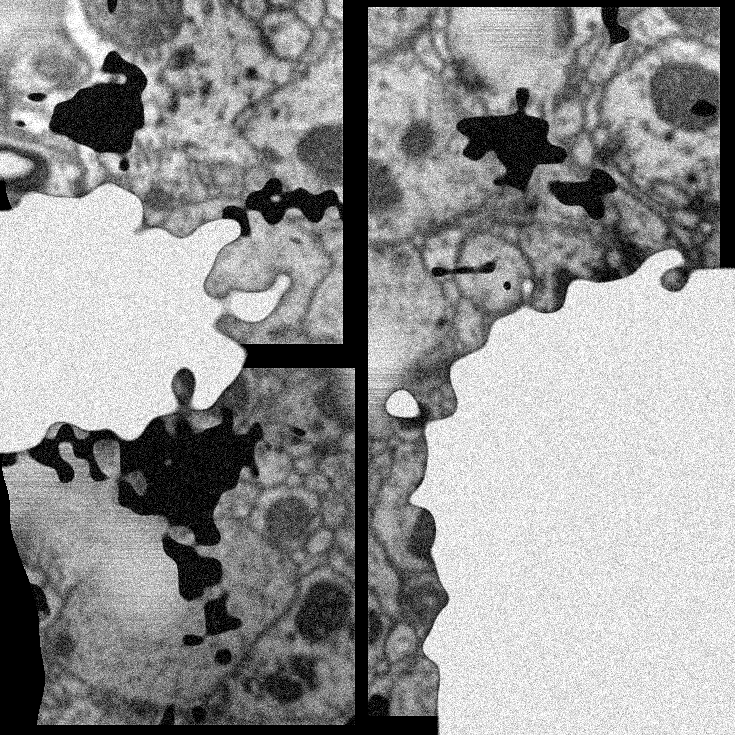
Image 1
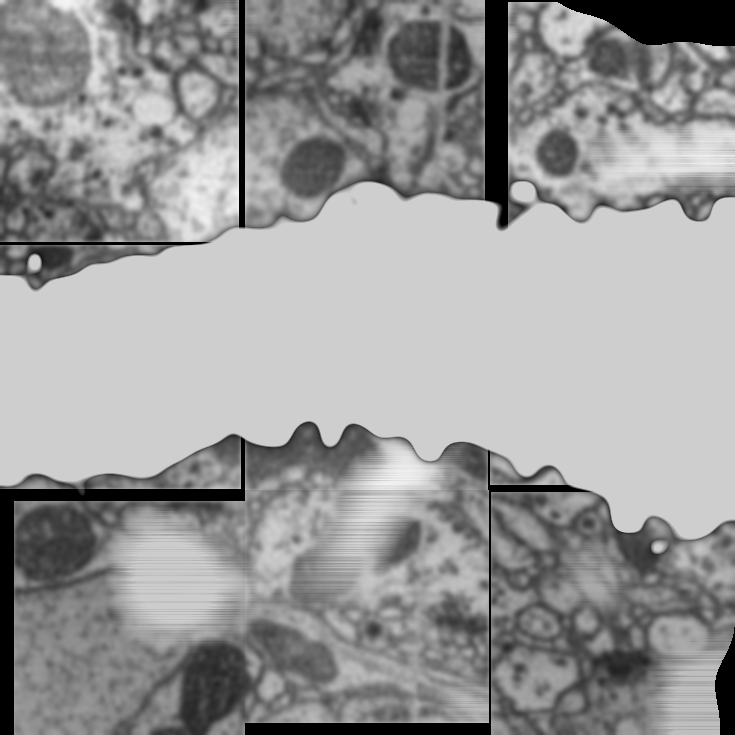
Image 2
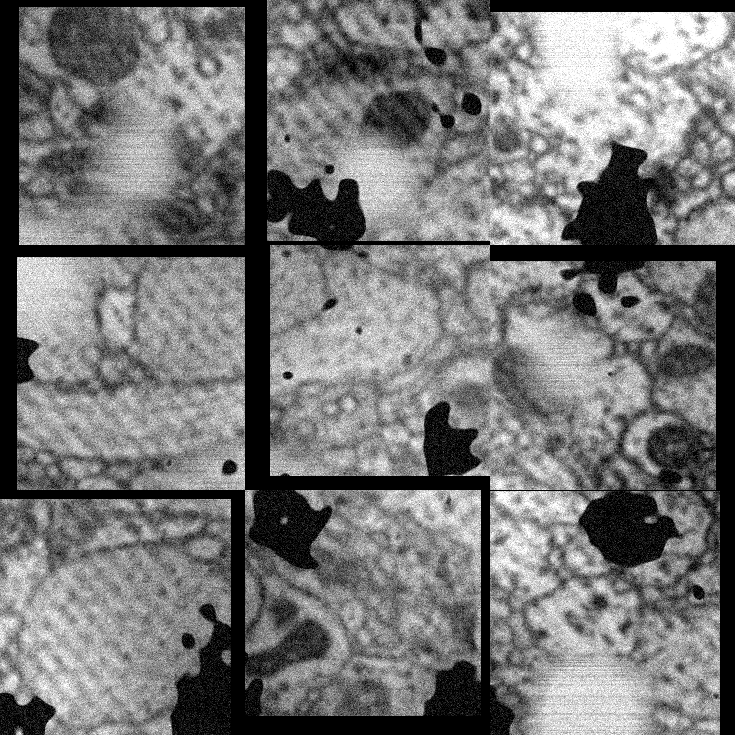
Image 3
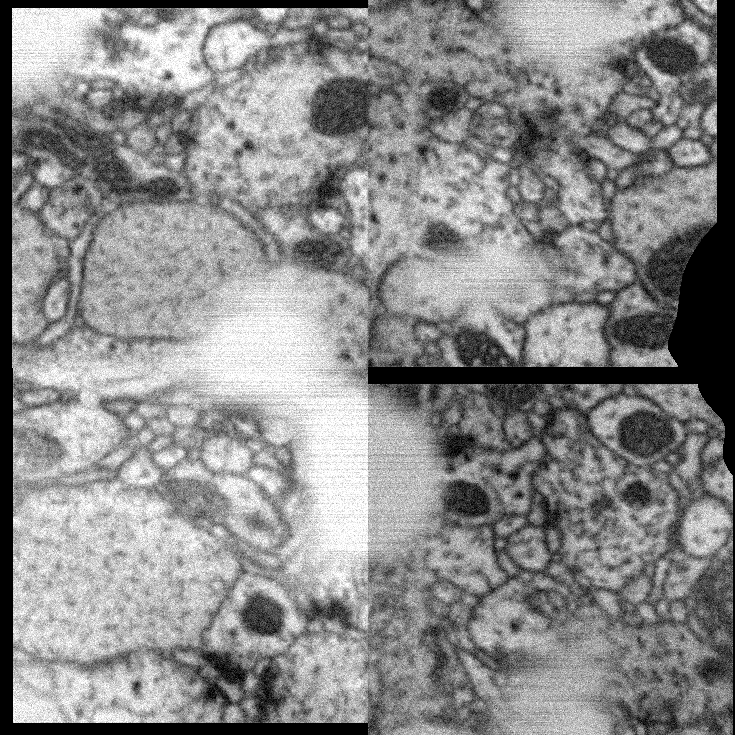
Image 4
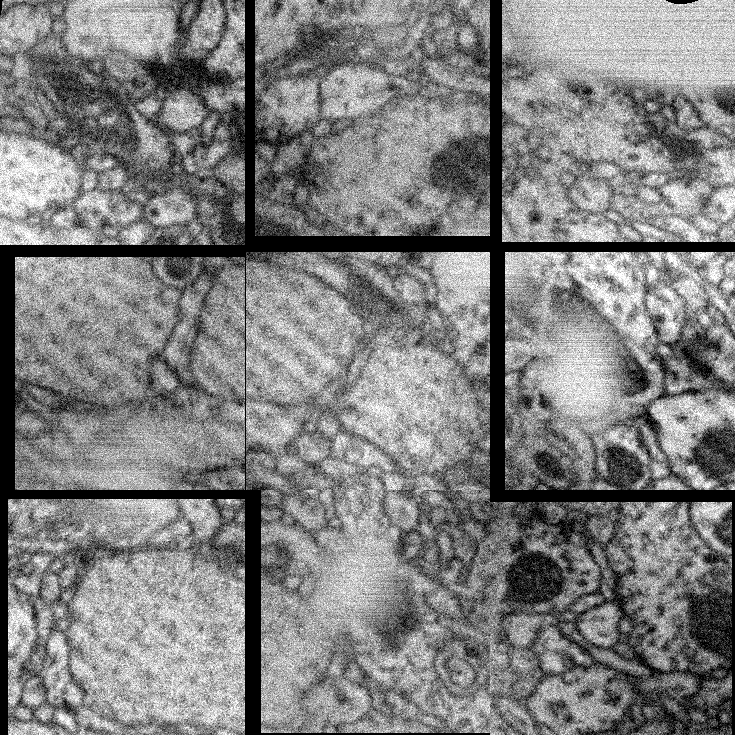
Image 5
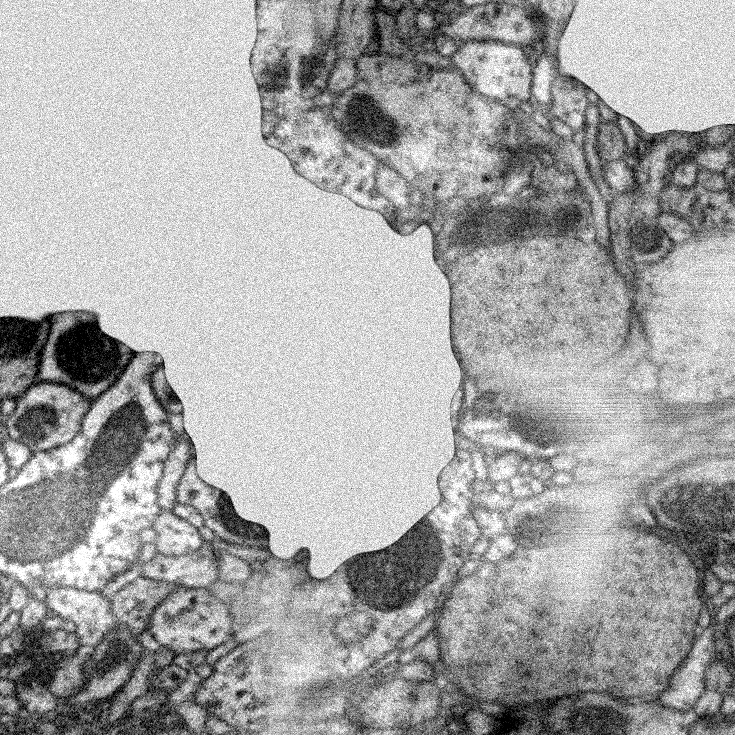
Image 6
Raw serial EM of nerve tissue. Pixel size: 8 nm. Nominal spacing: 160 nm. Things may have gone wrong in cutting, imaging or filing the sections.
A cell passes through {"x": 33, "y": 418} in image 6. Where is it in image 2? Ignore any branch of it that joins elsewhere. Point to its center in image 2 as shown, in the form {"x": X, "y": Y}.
{"x": 560, "y": 503}

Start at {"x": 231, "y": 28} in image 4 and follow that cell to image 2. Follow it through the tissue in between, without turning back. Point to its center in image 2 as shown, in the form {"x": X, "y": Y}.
{"x": 196, "y": 93}

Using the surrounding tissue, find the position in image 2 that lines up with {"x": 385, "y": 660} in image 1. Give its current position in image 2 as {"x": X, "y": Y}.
{"x": 247, "y": 707}

